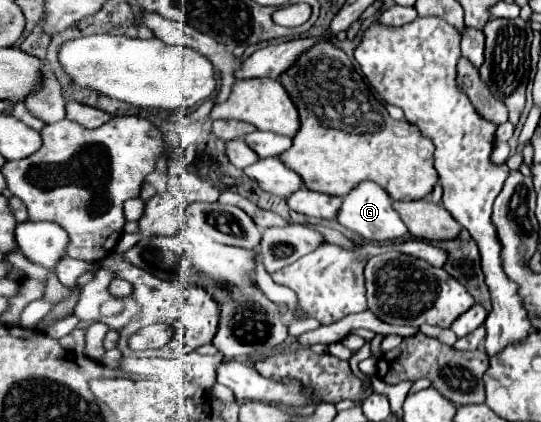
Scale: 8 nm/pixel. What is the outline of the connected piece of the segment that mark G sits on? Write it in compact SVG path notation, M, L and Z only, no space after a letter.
M364 180L364 182L356 184L342 198L342 206L338 208L336 222L342 224L344 228L352 230L352 232L358 232L360 236L364 236L368 240L392 240L392 238L400 238L400 236L408 234L404 222L392 210L392 198L378 184L374 184L370 180Z

